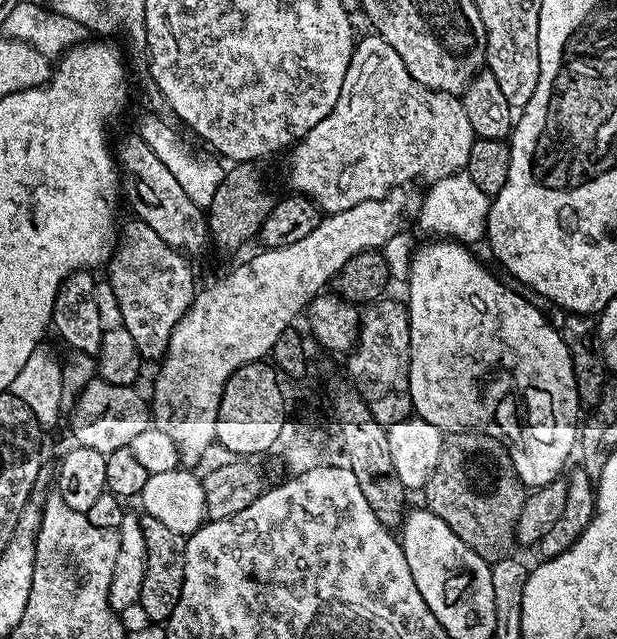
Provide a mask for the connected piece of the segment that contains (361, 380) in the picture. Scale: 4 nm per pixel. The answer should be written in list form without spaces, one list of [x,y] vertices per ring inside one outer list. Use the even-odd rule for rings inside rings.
[[[379,298],[361,313],[362,328],[358,331],[358,342],[349,353],[345,375],[354,389],[364,398],[368,410],[383,426],[407,419],[410,406],[410,314],[405,303],[398,300]]]

